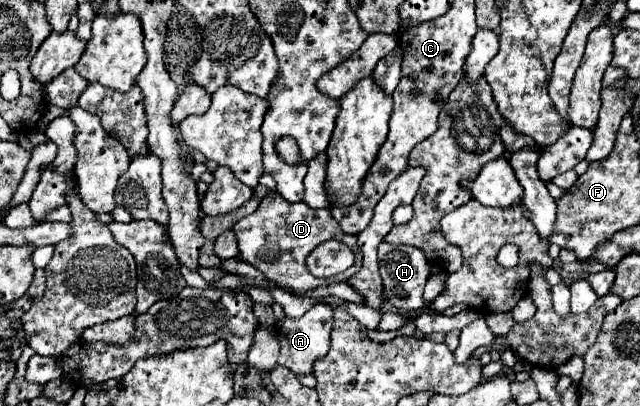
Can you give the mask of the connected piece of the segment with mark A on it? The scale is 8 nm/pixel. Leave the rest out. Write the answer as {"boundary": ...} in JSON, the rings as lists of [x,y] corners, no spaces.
{"boundary":[[[316,303],[306,315],[302,315],[296,321],[286,317],[286,321],[278,323],[278,327],[276,327],[278,341],[280,341],[278,365],[288,367],[296,375],[310,375],[314,361],[328,355],[332,327],[334,327],[334,311],[330,305],[324,305],[324,303]]]}

